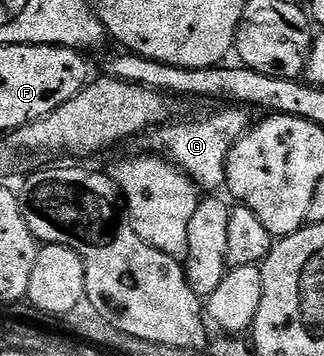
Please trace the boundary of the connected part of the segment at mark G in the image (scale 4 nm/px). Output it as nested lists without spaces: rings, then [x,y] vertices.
[[[224,106],[221,112],[212,112],[201,120],[184,120],[181,124],[169,122],[153,131],[152,144],[180,171],[185,172],[197,189],[221,187],[224,184],[224,164],[230,150],[250,127],[250,119],[243,107]]]

